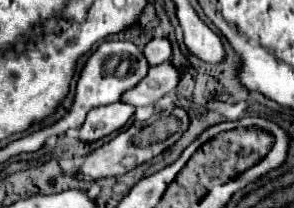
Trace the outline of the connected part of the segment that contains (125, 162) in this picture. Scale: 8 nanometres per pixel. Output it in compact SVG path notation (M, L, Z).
M130 126L128 130L120 132L116 138L106 142L104 146L92 150L84 158L78 172L82 176L90 176L94 180L104 178L104 176L120 176L120 174L140 166L142 162L152 160L154 156L158 156L172 144L172 138L168 138L164 142L156 142L152 146L140 148L132 142L134 134L136 134L136 126Z

